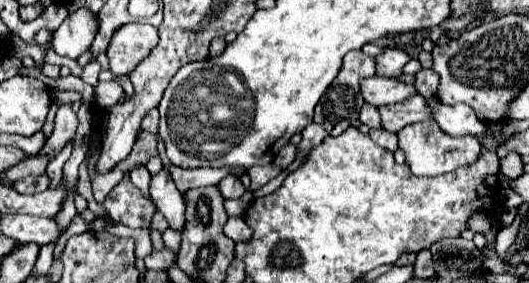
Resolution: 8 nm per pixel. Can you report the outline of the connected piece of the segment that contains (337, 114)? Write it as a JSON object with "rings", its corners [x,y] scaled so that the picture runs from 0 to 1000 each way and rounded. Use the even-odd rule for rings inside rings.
{"rings":[[[660,180],[648,201],[648,237],[641,251],[641,272],[629,279],[629,293],[622,300],[622,314],[607,343],[603,371],[595,378],[595,435],[611,442],[629,484],[645,477],[664,442],[679,442],[675,413],[679,413],[679,392],[690,364],[686,336],[679,322],[679,286],[690,272],[705,272],[705,265],[709,265],[709,201],[698,201],[686,180]]]}

